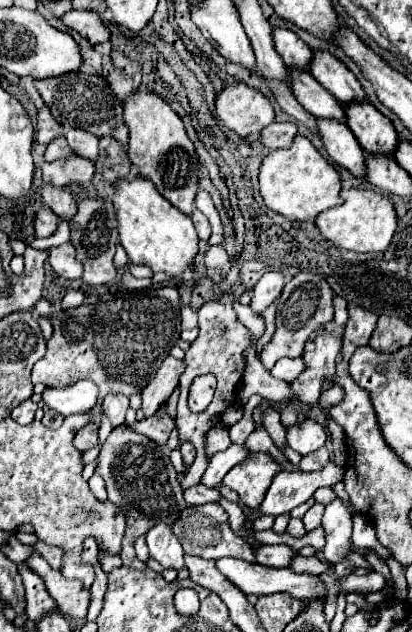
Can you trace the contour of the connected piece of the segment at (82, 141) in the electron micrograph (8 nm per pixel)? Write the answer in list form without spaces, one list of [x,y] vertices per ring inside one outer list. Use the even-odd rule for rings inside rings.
[[[70,129],[66,133],[66,141],[78,157],[84,157],[84,159],[90,159],[90,161],[98,159],[100,147],[98,147],[96,135],[92,135],[88,131],[80,131],[80,129]]]

